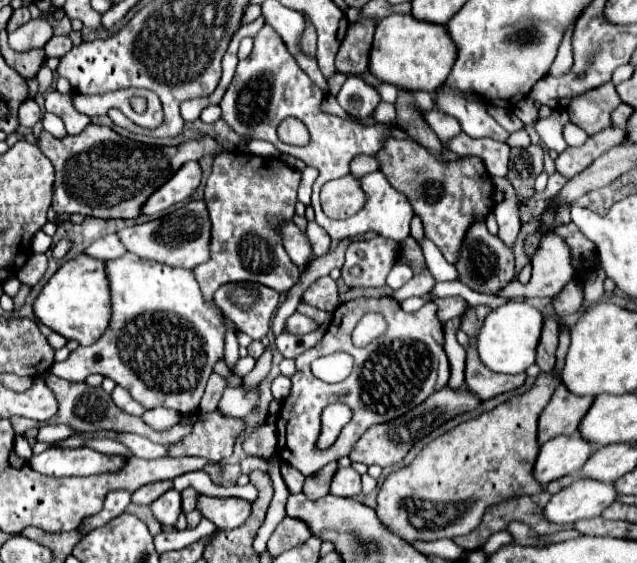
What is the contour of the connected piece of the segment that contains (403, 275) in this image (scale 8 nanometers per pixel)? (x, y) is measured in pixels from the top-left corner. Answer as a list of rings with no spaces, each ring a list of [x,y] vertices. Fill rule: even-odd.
[[[397,263],[397,265],[391,269],[389,277],[387,277],[387,285],[389,285],[391,289],[399,289],[399,287],[403,287],[411,277],[413,277],[411,267],[405,265],[405,263]]]

